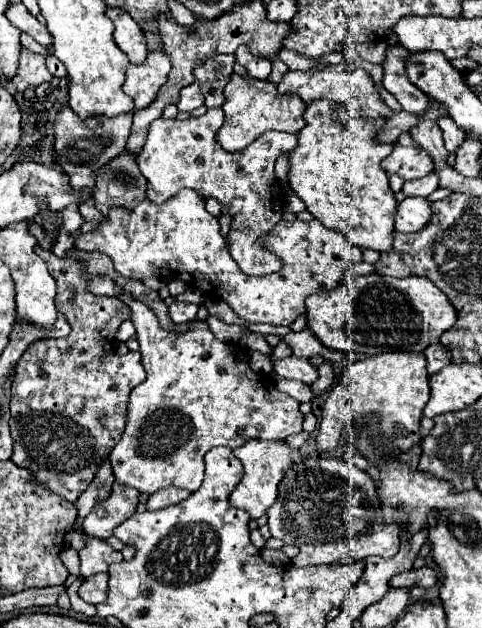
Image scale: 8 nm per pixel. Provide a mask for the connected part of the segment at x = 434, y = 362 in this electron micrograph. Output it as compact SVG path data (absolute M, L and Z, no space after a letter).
M432 343L432 345L424 351L424 355L426 355L426 359L428 359L428 375L438 373L442 367L446 367L446 365L452 363L450 351L448 351L444 345L440 345L440 343Z

